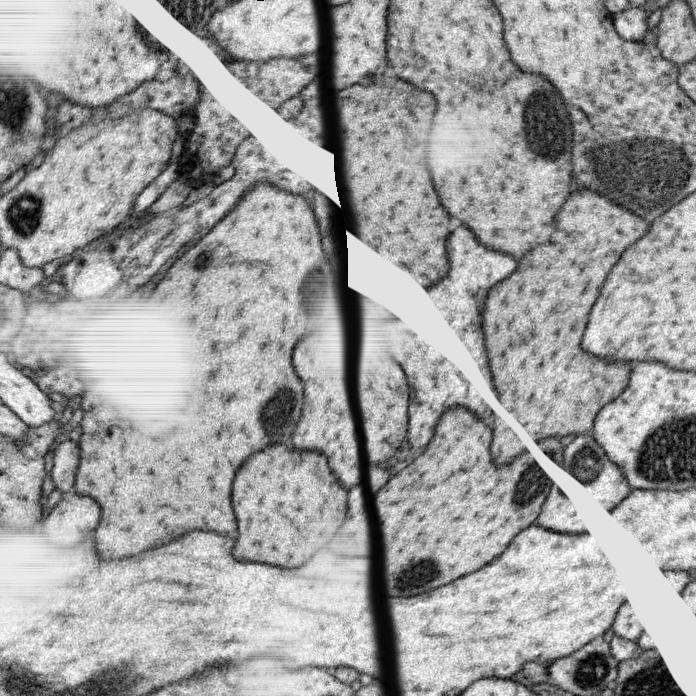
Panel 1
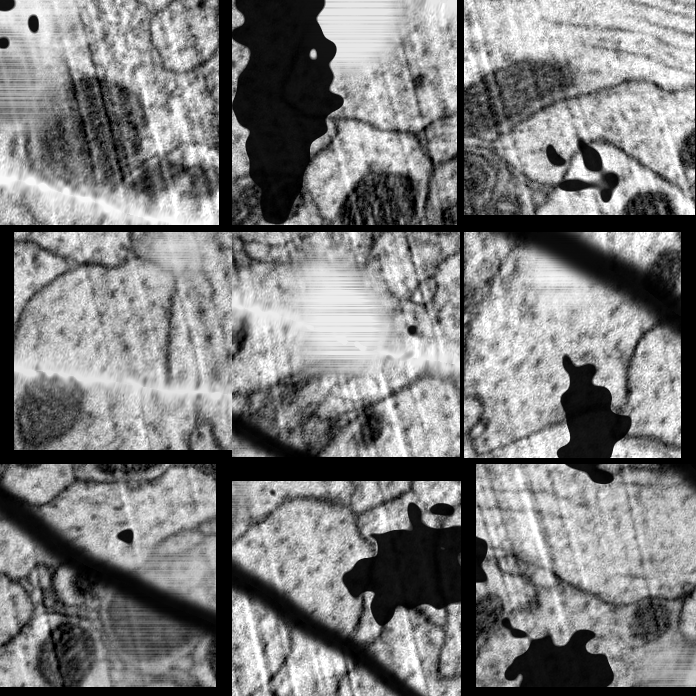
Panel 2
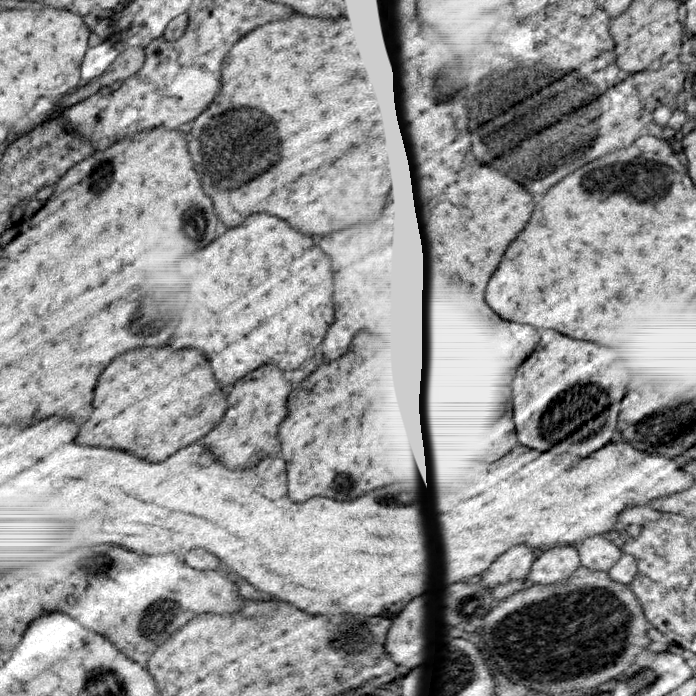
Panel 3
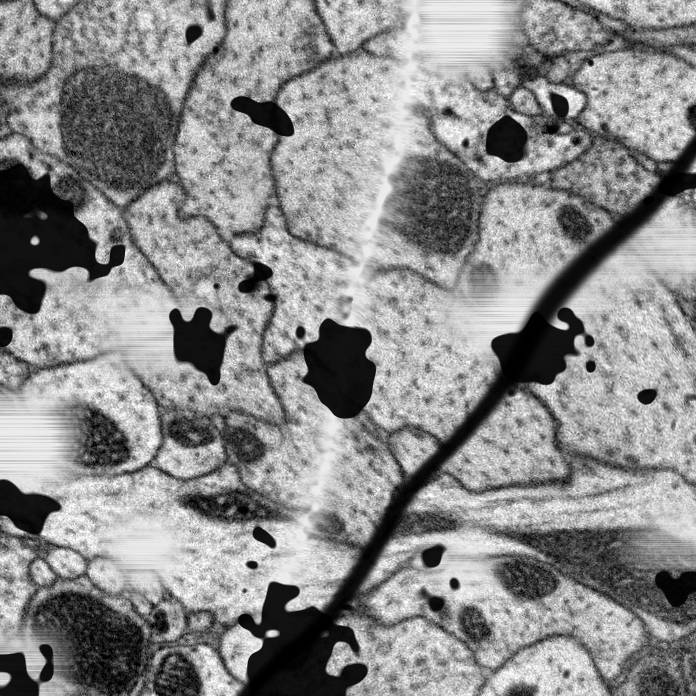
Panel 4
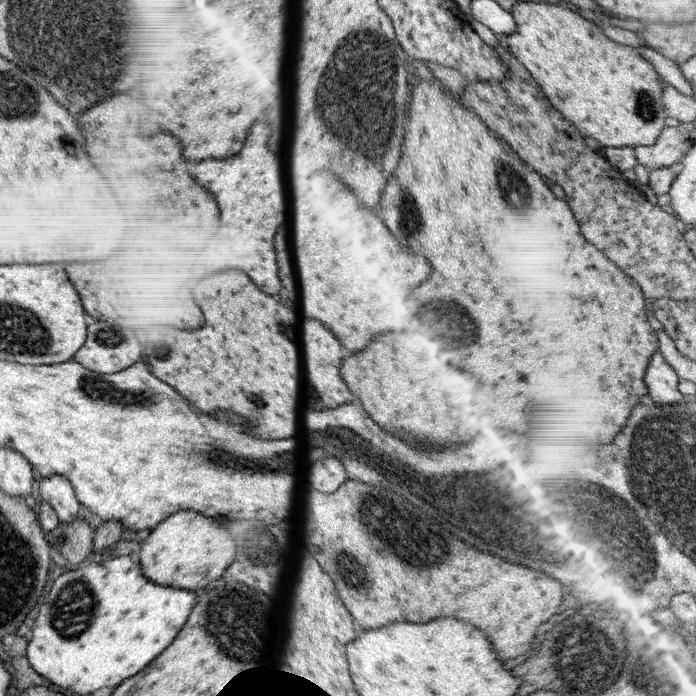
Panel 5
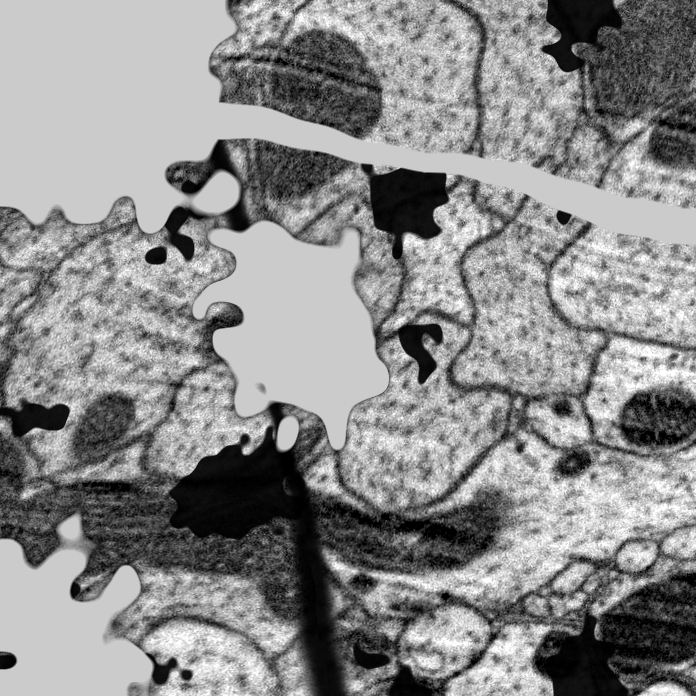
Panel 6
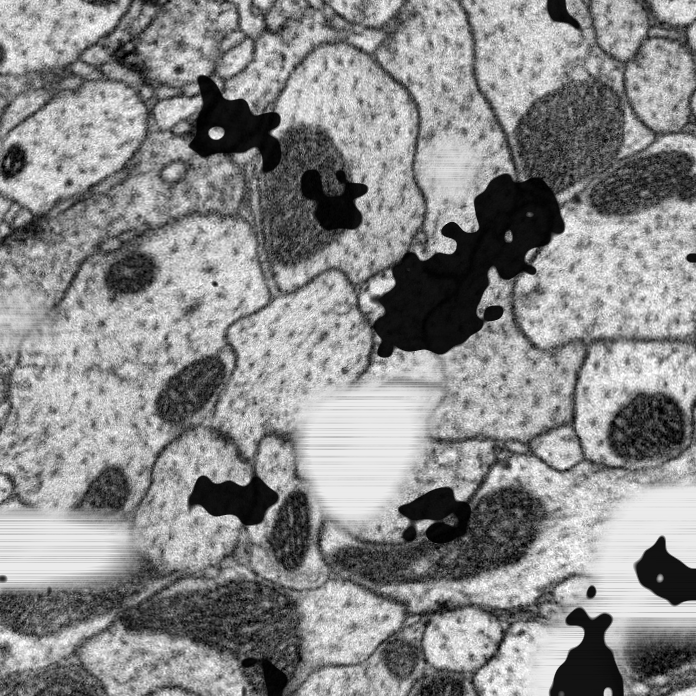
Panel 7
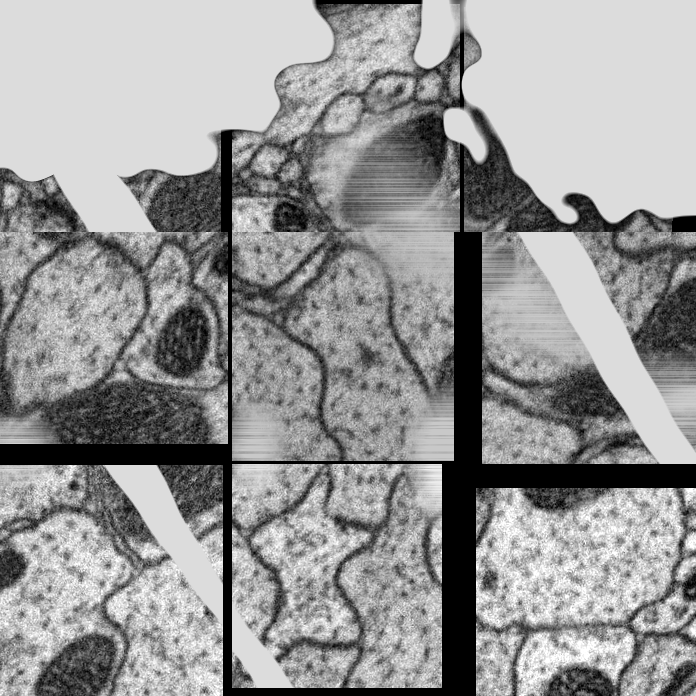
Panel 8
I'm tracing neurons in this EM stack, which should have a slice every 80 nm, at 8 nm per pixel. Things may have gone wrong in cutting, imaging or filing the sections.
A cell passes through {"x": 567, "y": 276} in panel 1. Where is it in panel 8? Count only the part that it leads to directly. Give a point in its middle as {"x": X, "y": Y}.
{"x": 429, "y": 639}

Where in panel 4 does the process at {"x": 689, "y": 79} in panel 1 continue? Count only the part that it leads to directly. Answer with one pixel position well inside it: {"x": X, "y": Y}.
{"x": 19, "y": 40}

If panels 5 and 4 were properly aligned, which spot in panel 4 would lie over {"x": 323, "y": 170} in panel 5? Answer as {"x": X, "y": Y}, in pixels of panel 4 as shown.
{"x": 397, "y": 267}

